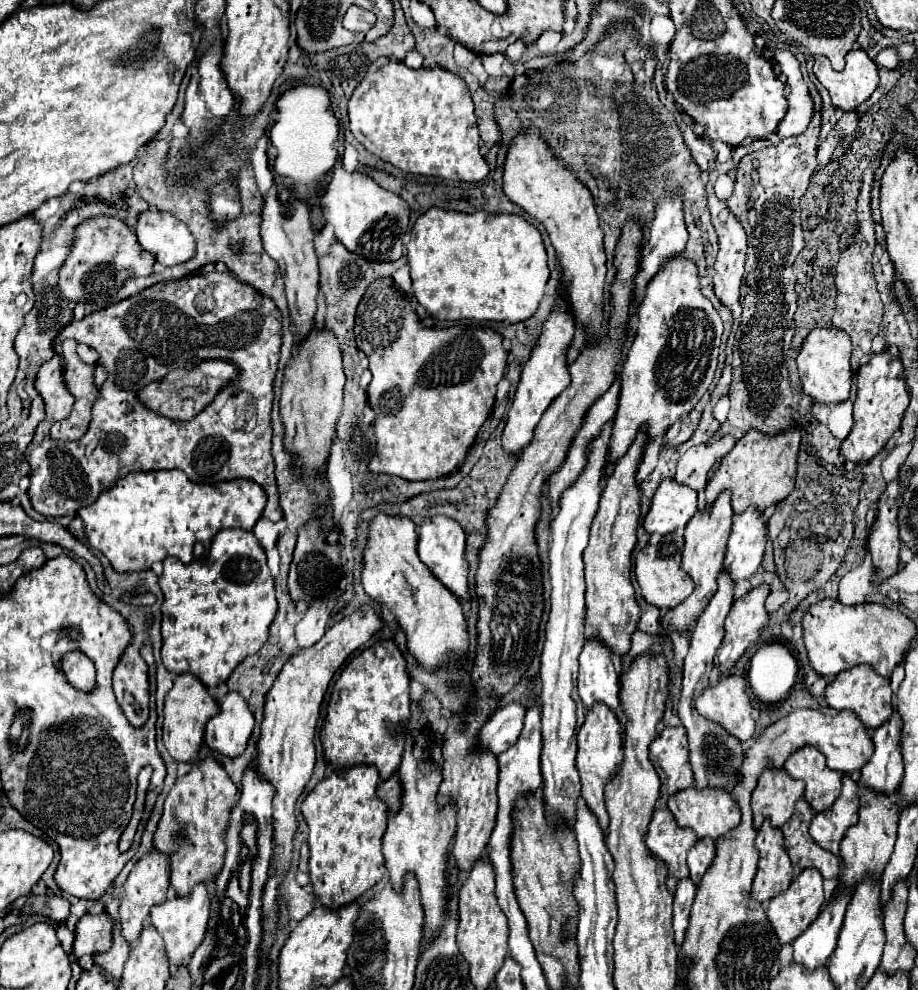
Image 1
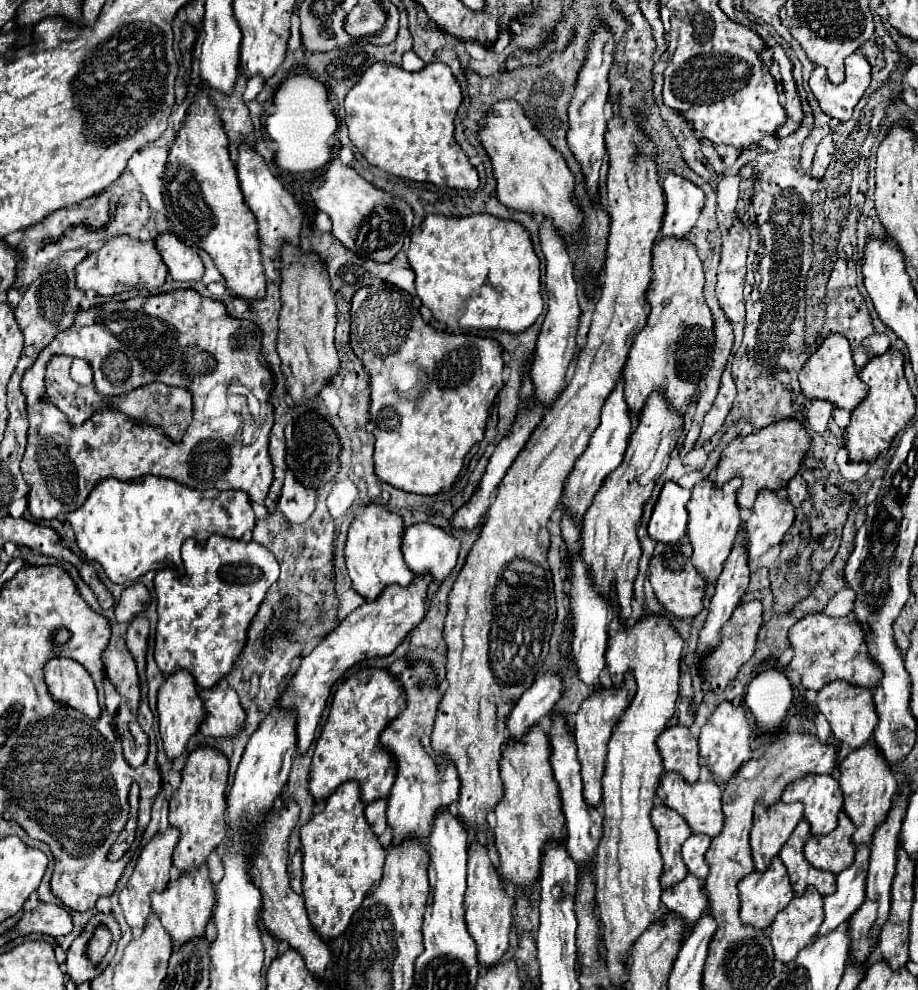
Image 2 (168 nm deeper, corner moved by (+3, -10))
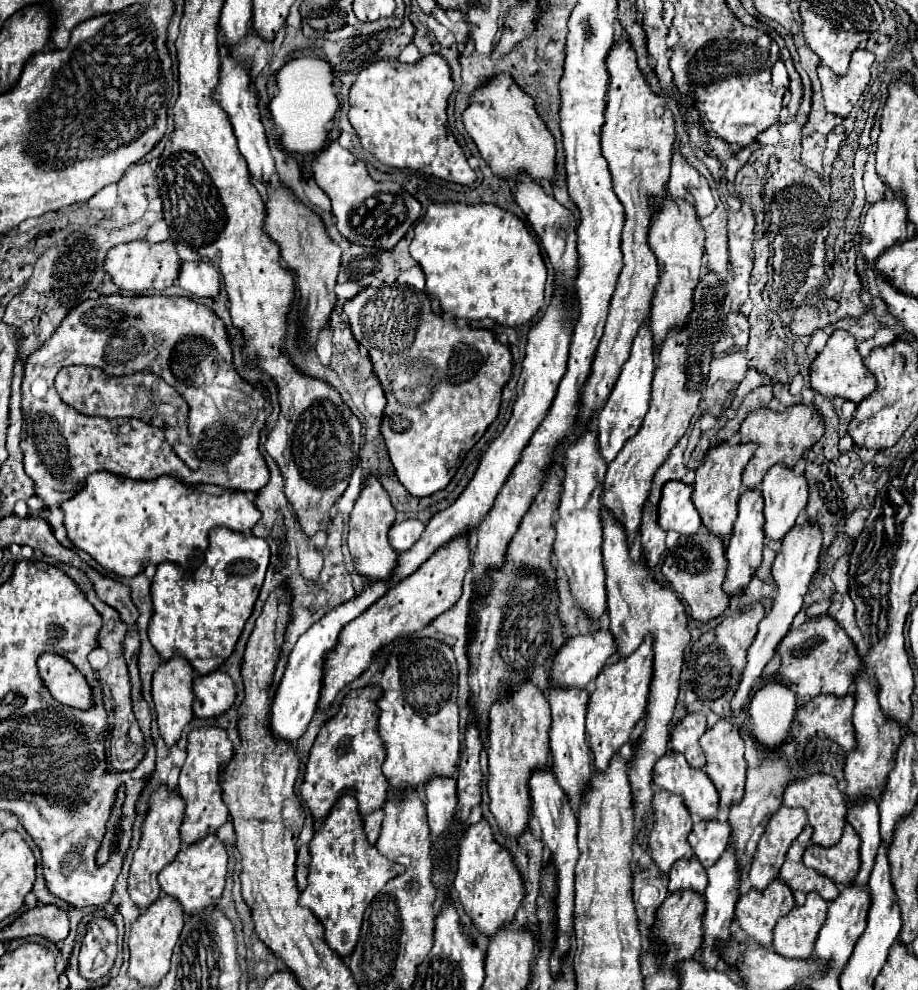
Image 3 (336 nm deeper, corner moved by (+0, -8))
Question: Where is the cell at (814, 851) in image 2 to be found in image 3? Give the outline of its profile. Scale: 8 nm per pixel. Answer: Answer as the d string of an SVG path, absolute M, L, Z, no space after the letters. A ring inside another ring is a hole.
M846 825L838 845L822 847L810 843L804 851L804 865L830 877L836 885L840 883L846 885L854 879L854 875L860 869L858 849L860 849L858 835L854 833L854 829L850 829L850 825Z

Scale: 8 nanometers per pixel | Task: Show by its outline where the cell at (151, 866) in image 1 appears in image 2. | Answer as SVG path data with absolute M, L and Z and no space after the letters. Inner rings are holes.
M167 827L163 833L157 833L143 849L141 849L141 855L137 859L137 865L125 885L125 889L119 893L119 905L125 913L125 919L129 923L131 929L143 929L143 923L147 921L149 913L151 913L151 901L149 901L149 895L153 891L159 891L159 889L165 889L167 887L167 881L169 881L169 875L171 875L171 855L173 855L173 849L177 845L177 839L179 839L179 829L175 827Z

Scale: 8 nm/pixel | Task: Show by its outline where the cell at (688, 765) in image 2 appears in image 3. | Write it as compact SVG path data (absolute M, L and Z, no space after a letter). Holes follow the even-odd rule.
M690 713L682 721L678 721L670 733L670 745L672 751L678 751L686 757L690 767L702 769L704 757L698 739L706 731L706 717L702 713Z

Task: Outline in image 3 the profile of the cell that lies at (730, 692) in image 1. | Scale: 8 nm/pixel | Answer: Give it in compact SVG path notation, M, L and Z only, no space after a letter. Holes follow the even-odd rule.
M720 719L712 729L708 729L700 737L702 751L706 755L706 775L712 779L720 793L720 805L732 805L742 799L744 785L746 785L746 759L744 759L744 737L740 735L738 725L734 725L730 719Z

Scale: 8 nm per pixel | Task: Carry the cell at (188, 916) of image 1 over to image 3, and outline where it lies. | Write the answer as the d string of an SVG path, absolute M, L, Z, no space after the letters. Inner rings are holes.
M210 835L204 841L198 841L190 847L182 847L182 849L184 851L180 851L176 855L176 859L160 871L158 883L160 883L162 893L176 897L176 901L182 905L182 913L192 917L194 913L202 913L202 909L214 907L220 901L222 889L226 883L228 855L216 835Z

